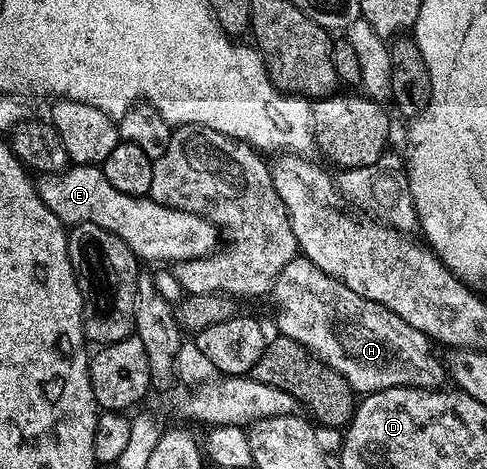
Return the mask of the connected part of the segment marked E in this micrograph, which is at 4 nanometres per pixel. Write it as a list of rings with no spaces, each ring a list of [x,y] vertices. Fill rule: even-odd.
[[[95,164],[69,166],[65,172],[54,176],[44,176],[38,187],[42,202],[66,226],[74,224],[93,224],[110,230],[130,246],[132,253],[141,261],[170,260],[177,262],[200,259],[211,255],[217,249],[220,232],[215,224],[201,216],[189,212],[164,208],[148,196],[131,196],[114,190],[106,182],[103,167]]]

